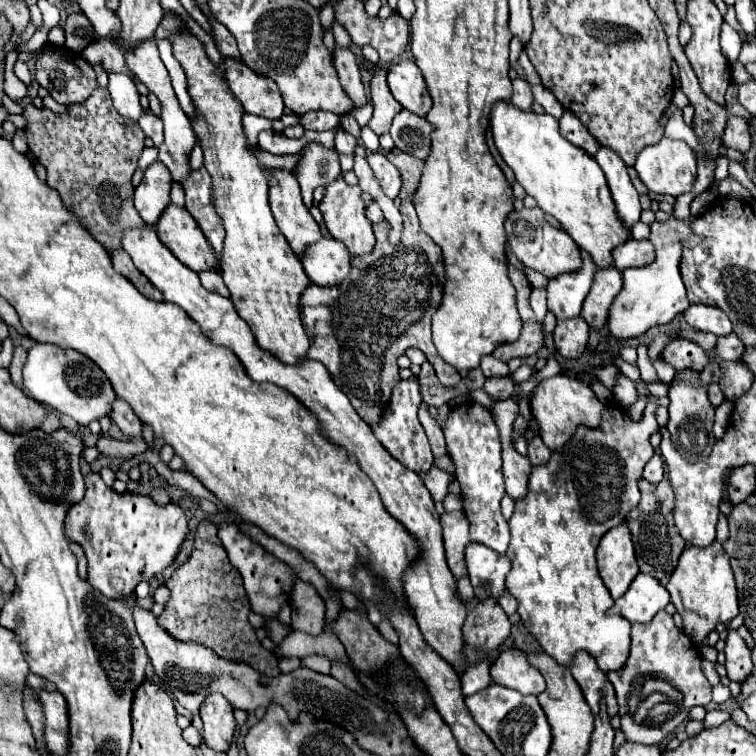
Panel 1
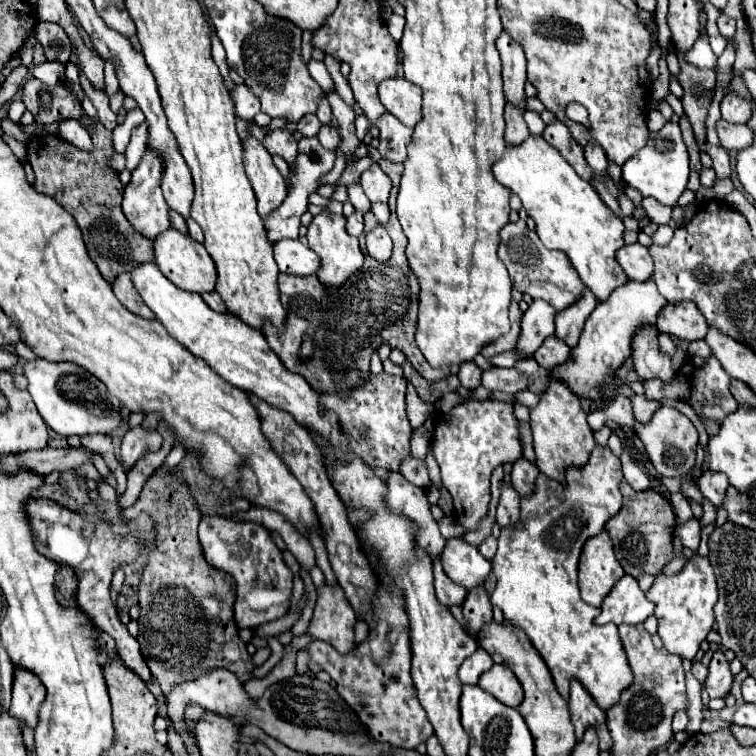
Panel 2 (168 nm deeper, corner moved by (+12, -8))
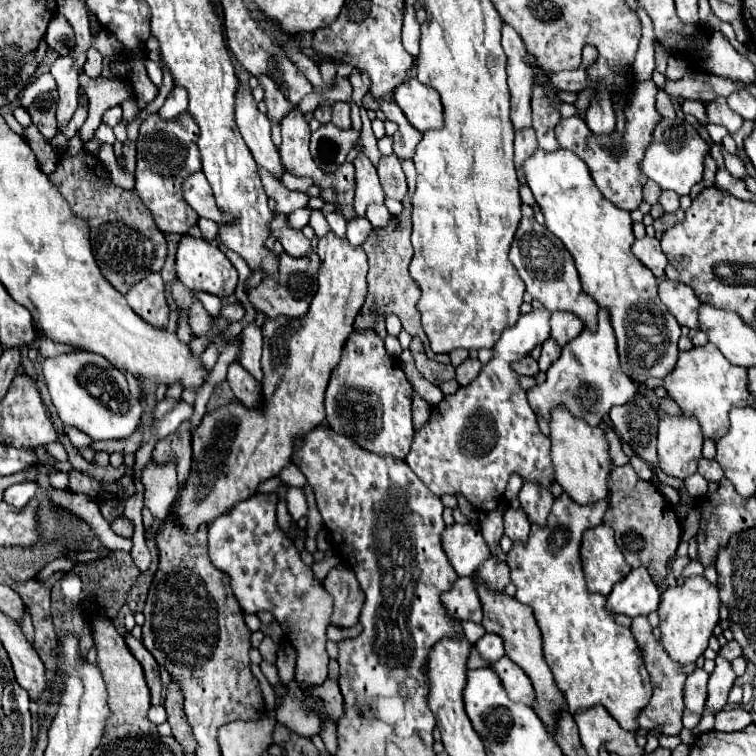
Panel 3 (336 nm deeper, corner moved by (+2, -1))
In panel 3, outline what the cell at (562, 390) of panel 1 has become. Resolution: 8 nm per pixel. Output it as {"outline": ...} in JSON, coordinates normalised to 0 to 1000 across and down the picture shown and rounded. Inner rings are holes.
{"outline":[[[735,538],[728,552],[730,612],[738,642],[762,665],[788,665],[804,657],[804,628],[810,607],[804,602],[804,581],[794,565],[780,565],[770,554],[757,552],[749,538]]]}

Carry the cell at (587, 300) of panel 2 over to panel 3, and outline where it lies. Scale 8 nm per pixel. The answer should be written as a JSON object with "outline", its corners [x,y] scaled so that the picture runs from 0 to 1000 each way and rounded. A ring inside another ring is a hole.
{"outline":[[[735,411],[730,414],[728,419],[728,446],[741,456],[746,459],[751,451],[757,451],[767,438],[770,438],[770,425],[754,414],[743,414],[743,411]]]}

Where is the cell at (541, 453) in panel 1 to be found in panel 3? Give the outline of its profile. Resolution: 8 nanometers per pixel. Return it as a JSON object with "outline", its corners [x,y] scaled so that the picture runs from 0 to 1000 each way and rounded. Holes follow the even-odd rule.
{"outline":[[[696,639],[685,655],[688,660],[688,671],[693,673],[693,679],[698,681],[701,692],[709,694],[722,694],[722,684],[728,679],[728,671],[733,665],[733,657],[725,647],[706,642],[706,639]]]}

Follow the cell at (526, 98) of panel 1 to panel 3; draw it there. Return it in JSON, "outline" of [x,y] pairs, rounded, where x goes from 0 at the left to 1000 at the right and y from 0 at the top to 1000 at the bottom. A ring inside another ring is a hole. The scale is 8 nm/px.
{"outline":[[[693,171],[693,173],[683,173],[683,187],[680,187],[680,216],[683,216],[683,229],[685,229],[685,239],[688,245],[696,245],[696,234],[690,229],[690,218],[696,213],[696,208],[701,208],[709,197],[709,179],[706,171]]]}

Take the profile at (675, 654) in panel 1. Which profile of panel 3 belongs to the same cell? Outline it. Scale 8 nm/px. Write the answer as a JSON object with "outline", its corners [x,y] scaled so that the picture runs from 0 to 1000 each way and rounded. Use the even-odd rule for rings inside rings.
{"outline":[[[852,813],[836,819],[833,835],[836,835],[839,845],[852,858],[852,874],[854,874],[854,885],[860,890],[860,903],[862,903],[862,911],[865,911],[857,935],[844,948],[844,956],[847,956],[849,964],[873,964],[878,972],[897,972],[902,967],[902,940],[905,940],[905,927],[902,927],[902,914],[905,911],[902,909],[905,909],[907,893],[899,888],[899,877],[889,874],[881,866],[881,861],[876,858],[873,848],[865,845],[862,829],[860,829],[860,824]]]}

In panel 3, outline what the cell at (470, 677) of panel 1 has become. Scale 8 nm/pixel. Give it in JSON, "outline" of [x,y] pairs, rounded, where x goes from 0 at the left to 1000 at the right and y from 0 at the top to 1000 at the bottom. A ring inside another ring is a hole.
{"outline":[[[643,837],[632,851],[630,851],[630,858],[632,864],[648,874],[648,877],[656,877],[664,866],[667,866],[667,853],[664,853],[664,845],[653,837]]]}

